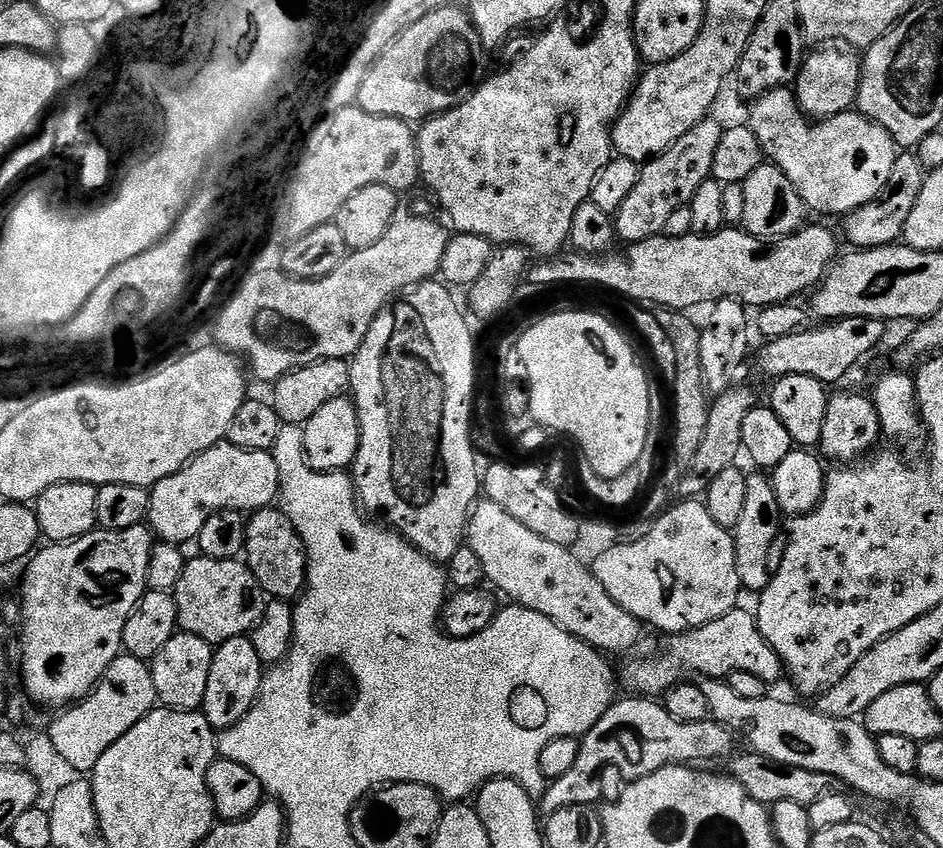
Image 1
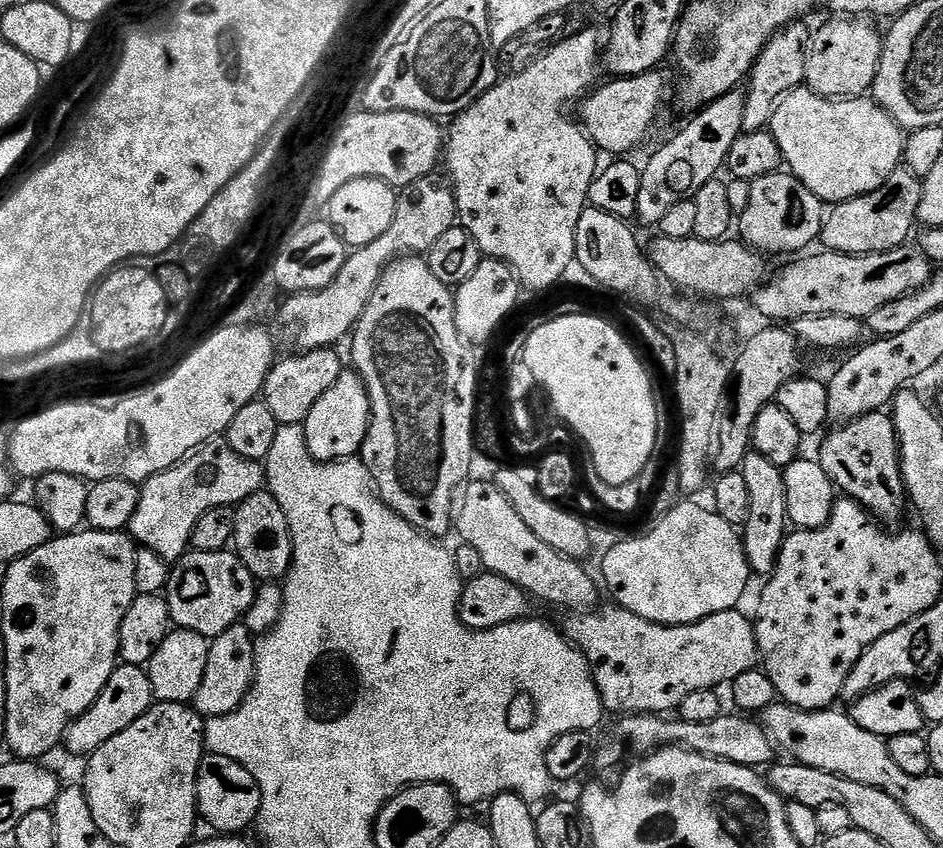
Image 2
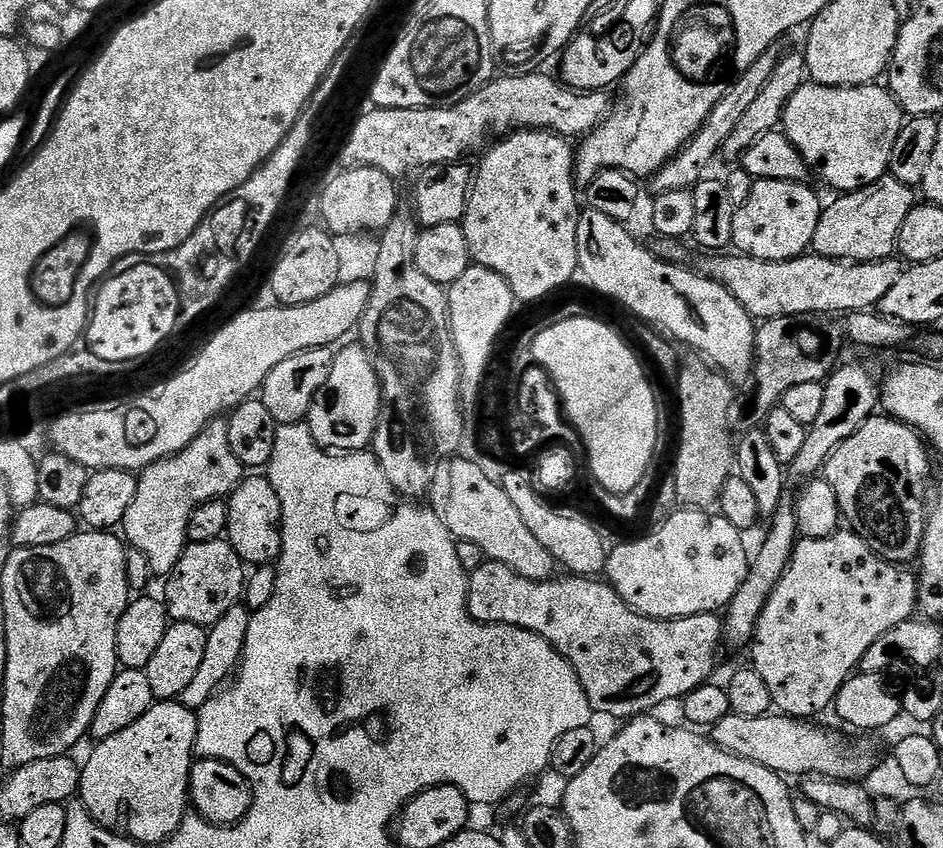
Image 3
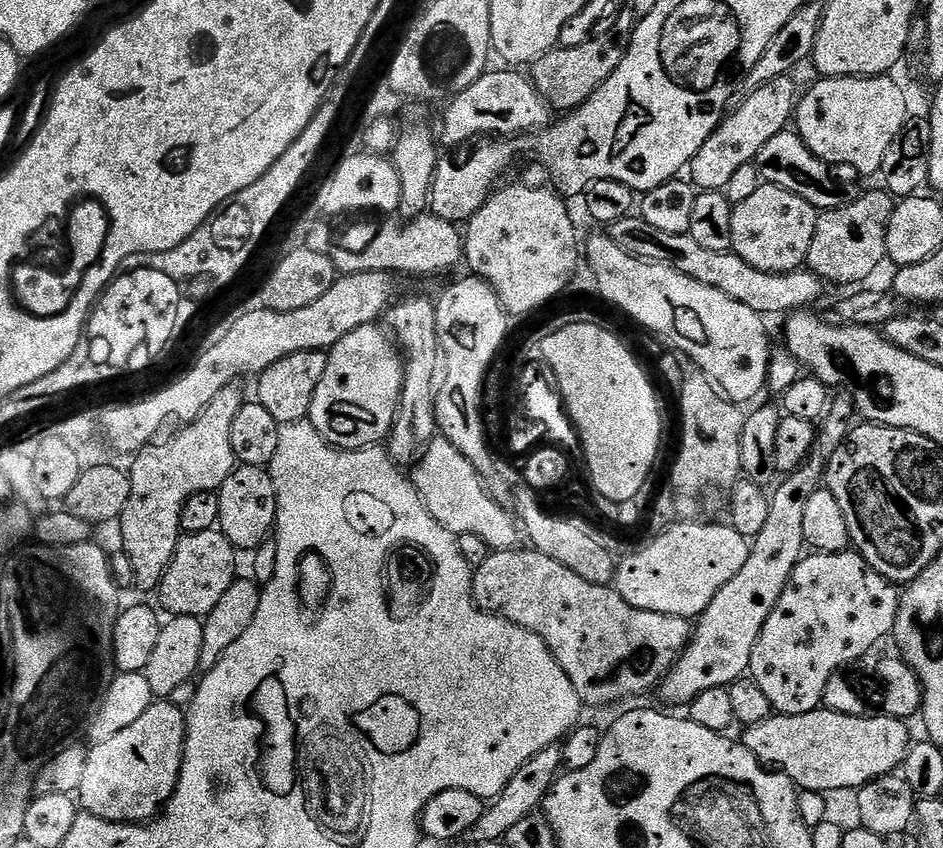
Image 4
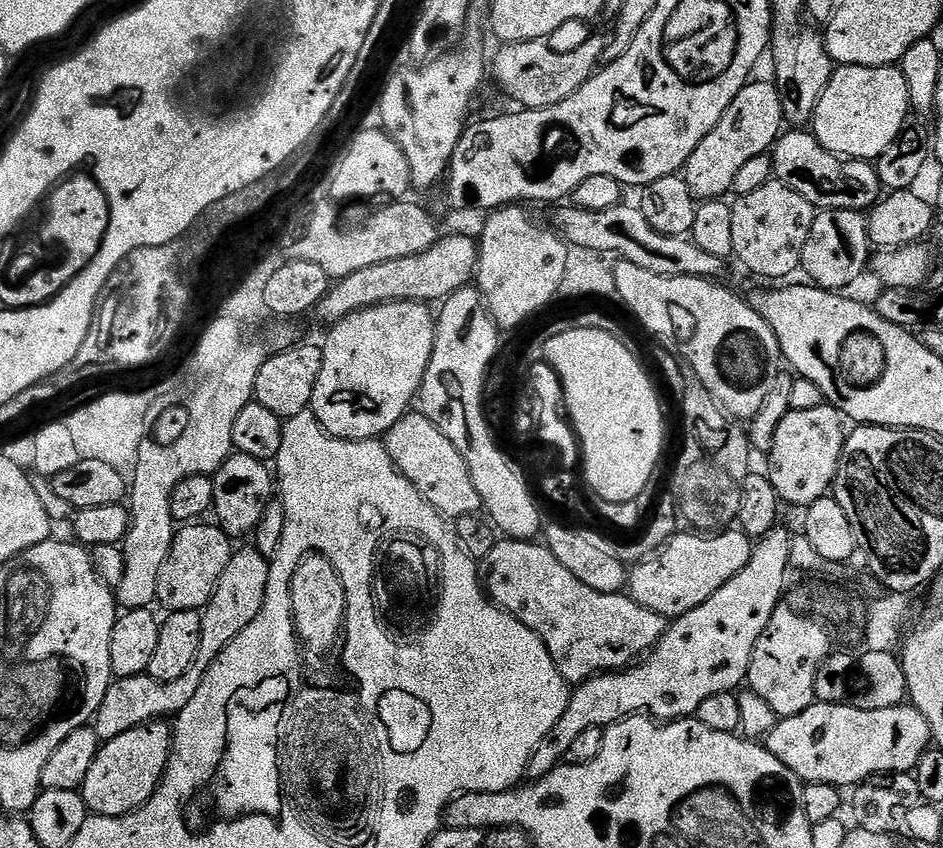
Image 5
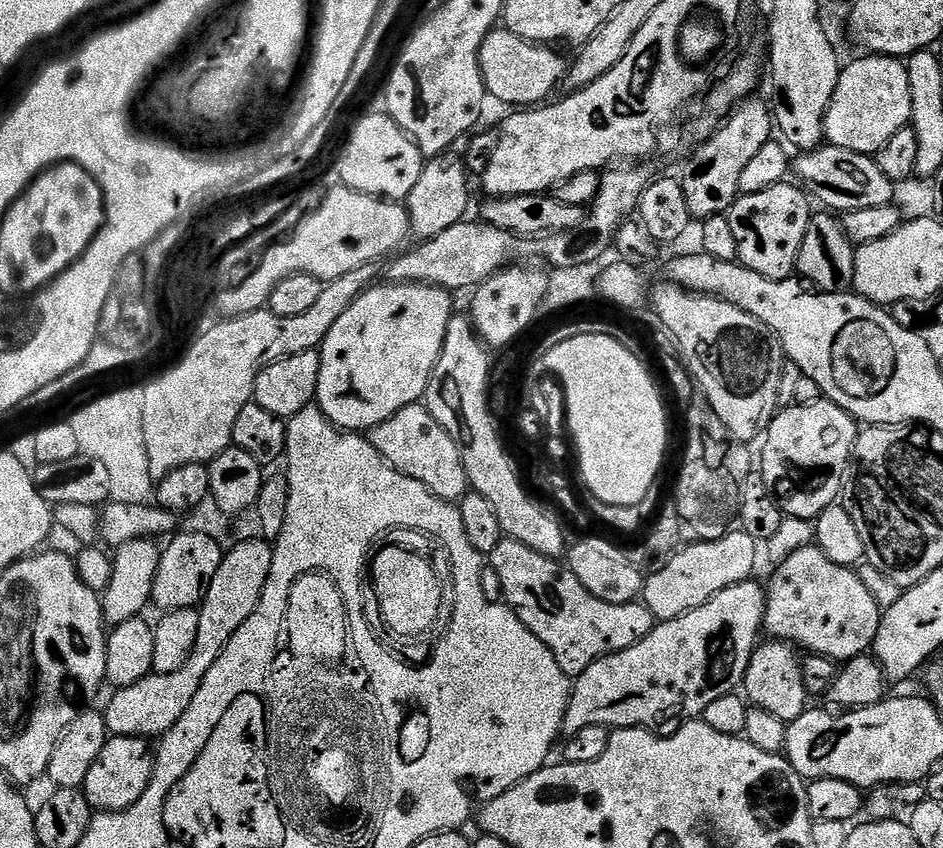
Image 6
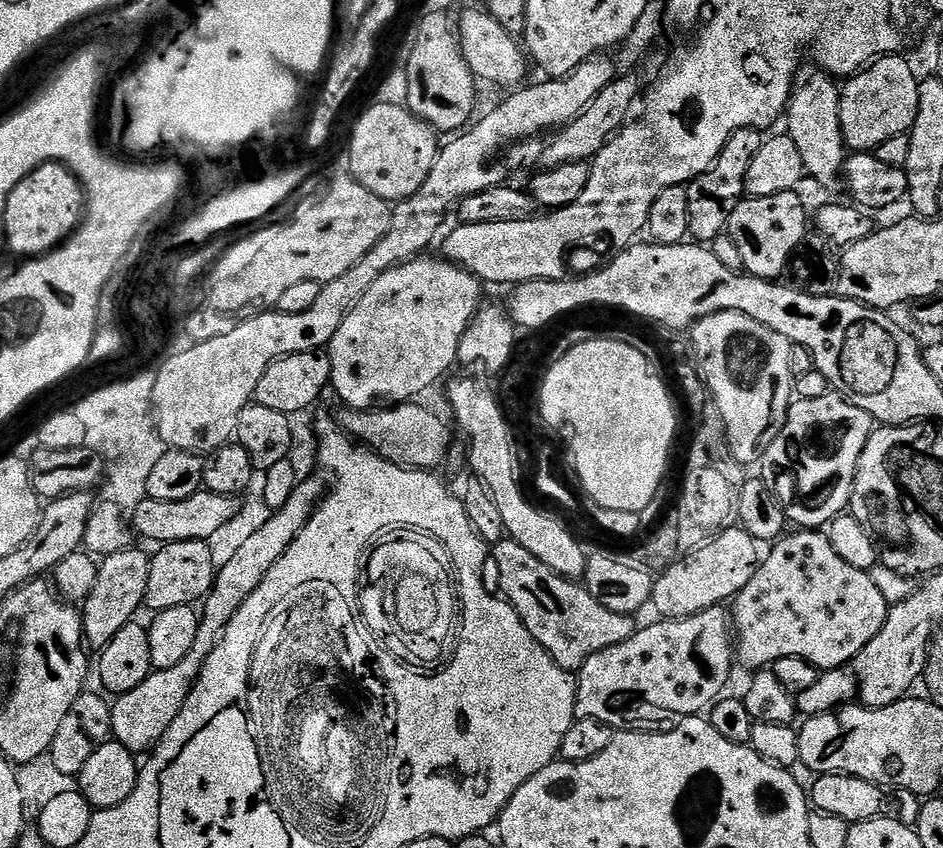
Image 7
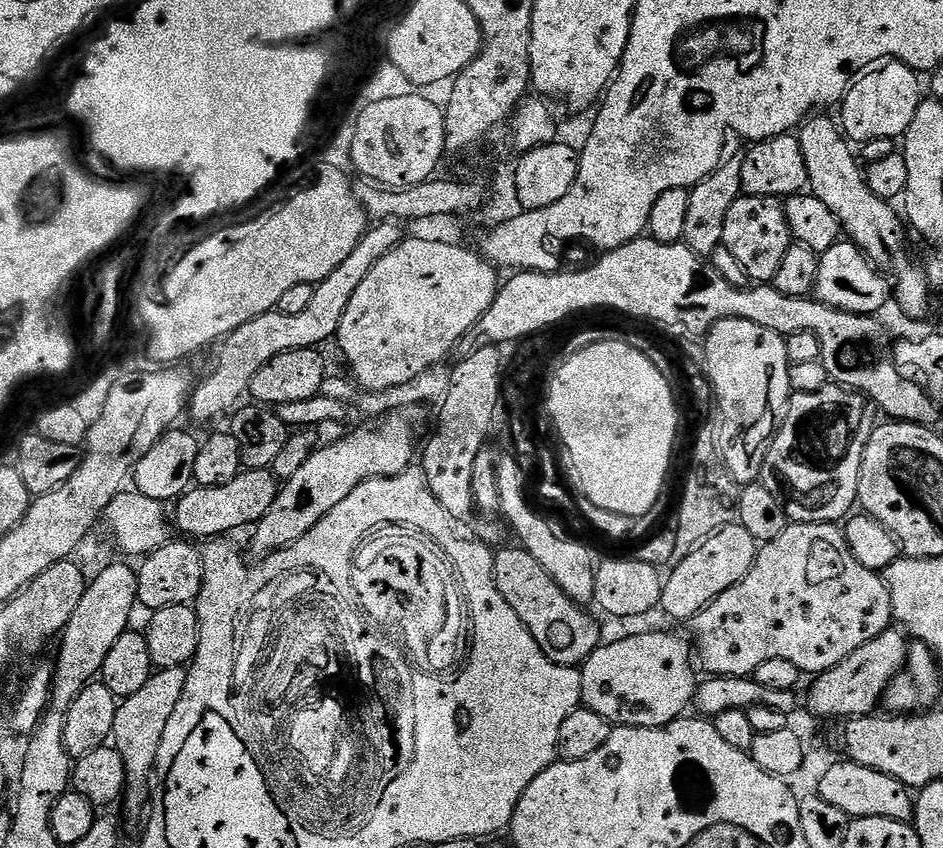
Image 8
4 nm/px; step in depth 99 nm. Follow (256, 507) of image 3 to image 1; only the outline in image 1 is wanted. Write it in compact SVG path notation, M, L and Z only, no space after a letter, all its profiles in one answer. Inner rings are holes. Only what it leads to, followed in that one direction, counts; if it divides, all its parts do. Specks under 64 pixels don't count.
M279 507L264 508L261 512L253 512L247 517L246 542L244 543L243 559L246 561L249 570L254 574L254 578L260 584L265 597L273 600L295 601L304 590L304 585L308 582L308 555L304 553L304 543L302 538L294 530L294 526L289 522Z

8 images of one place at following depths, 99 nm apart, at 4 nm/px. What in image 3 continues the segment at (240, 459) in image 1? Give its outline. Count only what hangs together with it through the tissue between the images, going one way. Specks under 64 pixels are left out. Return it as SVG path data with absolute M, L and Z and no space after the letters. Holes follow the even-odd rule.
M227 419L211 420L200 431L198 438L190 442L190 446L154 462L139 473L134 502L130 502L130 510L126 510L122 525L123 539L146 554L153 577L167 578L174 566L178 566L178 558L182 558L189 545L190 514L194 514L202 502L231 496L245 475L244 464L238 462L238 458L234 458L234 450L230 450Z

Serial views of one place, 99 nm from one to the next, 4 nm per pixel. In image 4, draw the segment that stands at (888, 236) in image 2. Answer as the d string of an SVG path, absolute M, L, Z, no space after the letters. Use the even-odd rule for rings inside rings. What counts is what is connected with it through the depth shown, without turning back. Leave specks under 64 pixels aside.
M886 190L879 191L865 191L846 206L830 208L817 215L807 267L821 280L856 284L859 280L866 279L880 263L885 263L888 254L886 226L890 222L894 197Z

